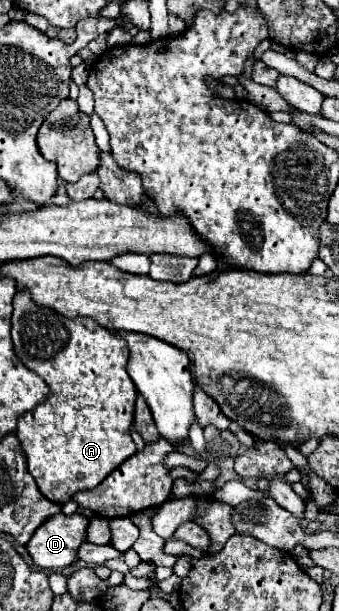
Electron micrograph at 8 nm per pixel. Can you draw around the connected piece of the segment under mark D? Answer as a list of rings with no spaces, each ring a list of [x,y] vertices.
[[[54,514],[44,520],[42,528],[34,532],[26,550],[36,566],[60,570],[78,560],[76,550],[86,542],[88,518],[82,514]]]

